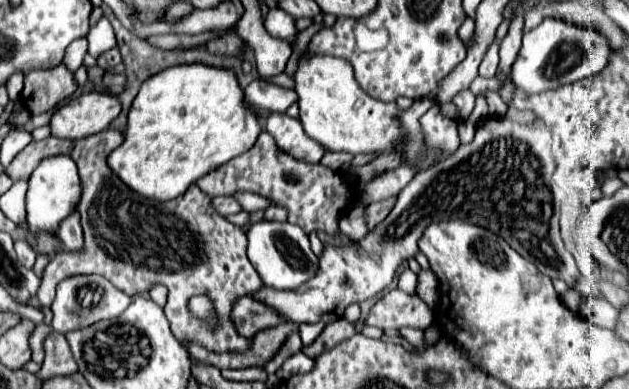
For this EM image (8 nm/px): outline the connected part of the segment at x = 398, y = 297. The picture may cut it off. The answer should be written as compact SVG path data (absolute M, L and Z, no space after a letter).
M391 290L387 292L371 310L371 314L367 316L367 324L369 326L377 326L381 330L401 330L405 326L409 328L429 328L433 322L433 312L429 310L429 306L419 298L419 296L409 296L401 290Z

